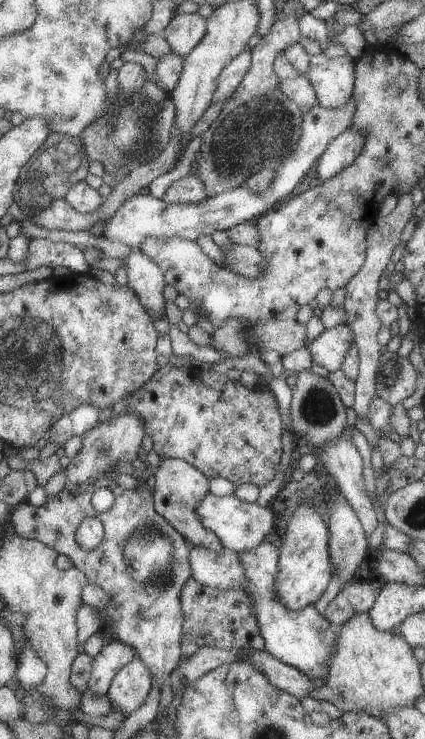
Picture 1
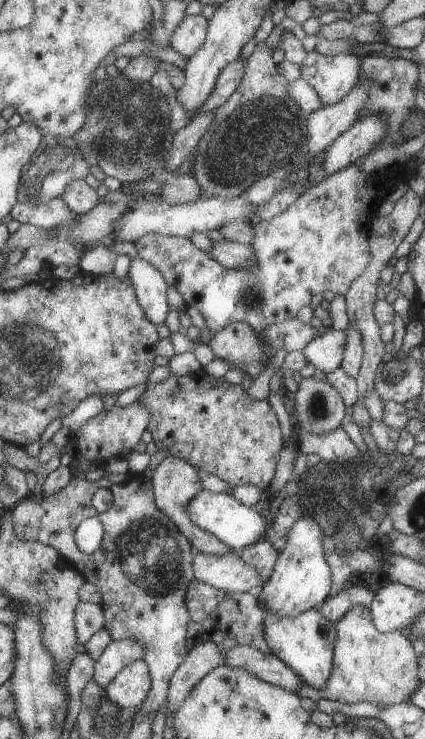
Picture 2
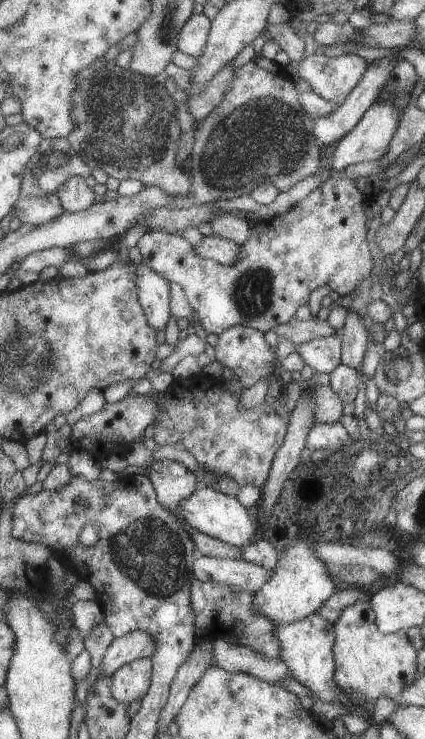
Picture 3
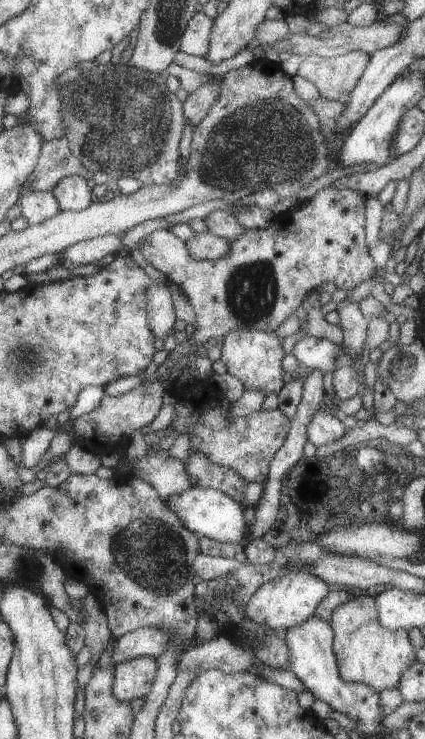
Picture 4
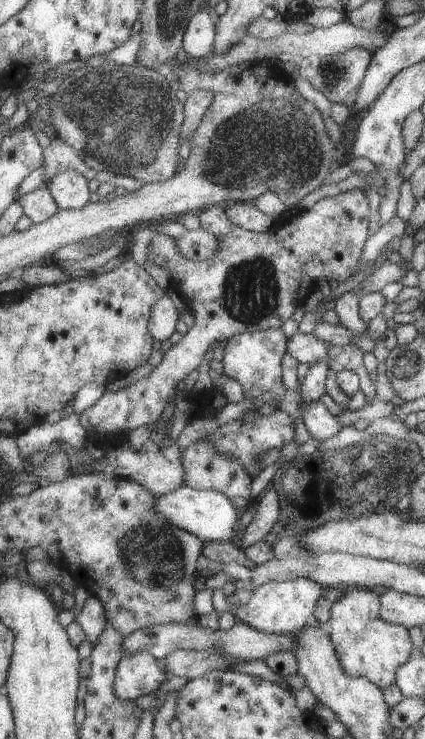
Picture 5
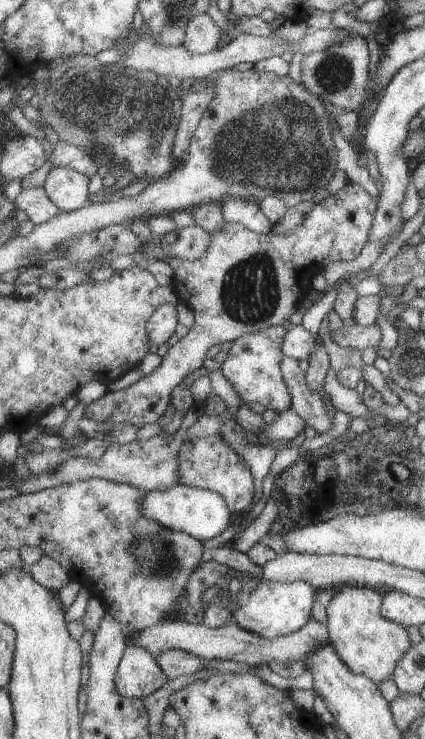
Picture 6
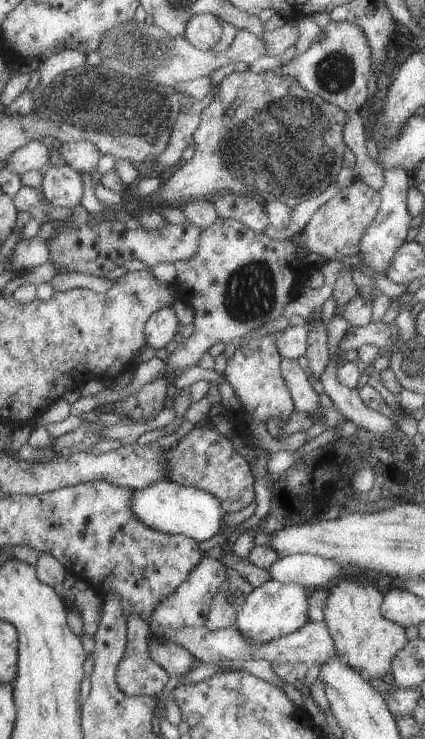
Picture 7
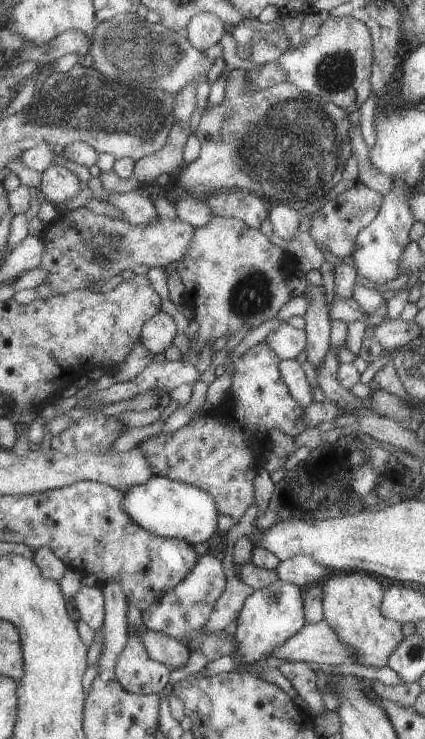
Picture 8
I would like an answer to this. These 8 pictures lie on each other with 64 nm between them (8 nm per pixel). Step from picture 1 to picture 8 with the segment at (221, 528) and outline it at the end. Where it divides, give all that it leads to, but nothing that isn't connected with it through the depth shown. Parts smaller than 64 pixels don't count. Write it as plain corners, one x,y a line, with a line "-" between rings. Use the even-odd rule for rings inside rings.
153,475
137,486
129,485
123,496
122,508
132,521
142,525
147,532
186,541
194,545
204,542
216,532
217,508
210,493
203,492
193,485

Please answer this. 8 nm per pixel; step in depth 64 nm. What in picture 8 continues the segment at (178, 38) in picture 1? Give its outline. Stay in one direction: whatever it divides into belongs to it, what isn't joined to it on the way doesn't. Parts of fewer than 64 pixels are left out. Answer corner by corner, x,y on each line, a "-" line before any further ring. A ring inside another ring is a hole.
197,13
188,20
183,34
193,48
203,52
223,36
223,26
224,22
215,13

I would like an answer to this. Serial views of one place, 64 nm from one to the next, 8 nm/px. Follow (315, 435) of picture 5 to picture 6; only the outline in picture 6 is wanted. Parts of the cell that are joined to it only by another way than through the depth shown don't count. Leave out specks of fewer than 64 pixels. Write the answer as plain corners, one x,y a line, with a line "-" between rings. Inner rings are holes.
282,357
279,367
283,383
290,395
290,409
302,418
305,426
313,428
316,434
328,432
332,420
327,417
320,395
311,392
307,387
304,374
298,368
298,361

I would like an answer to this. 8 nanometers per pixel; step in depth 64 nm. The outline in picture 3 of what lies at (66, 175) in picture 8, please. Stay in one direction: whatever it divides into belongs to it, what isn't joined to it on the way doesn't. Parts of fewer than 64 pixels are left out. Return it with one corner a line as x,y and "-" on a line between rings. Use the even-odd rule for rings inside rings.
75,175
63,182
55,194
62,204
62,209
68,213
85,210
98,199
92,188
85,184
85,179

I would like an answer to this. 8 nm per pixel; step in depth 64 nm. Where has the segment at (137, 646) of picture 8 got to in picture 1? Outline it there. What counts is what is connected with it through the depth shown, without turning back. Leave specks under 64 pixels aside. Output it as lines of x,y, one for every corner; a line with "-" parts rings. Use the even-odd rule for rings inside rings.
133,658
114,676
105,694
113,711
125,717
143,704
151,680
150,671
139,658

